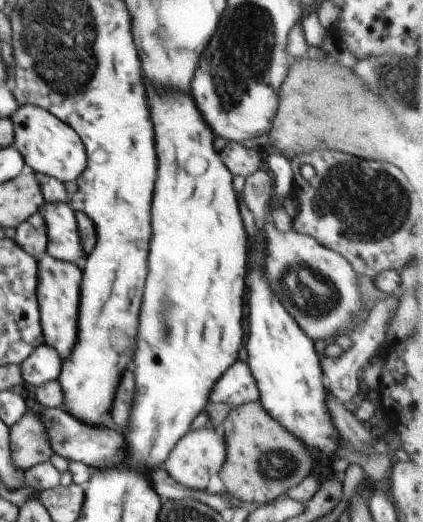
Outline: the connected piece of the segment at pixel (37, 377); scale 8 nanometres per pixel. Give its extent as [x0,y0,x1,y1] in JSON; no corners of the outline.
[20,344,63,387]

